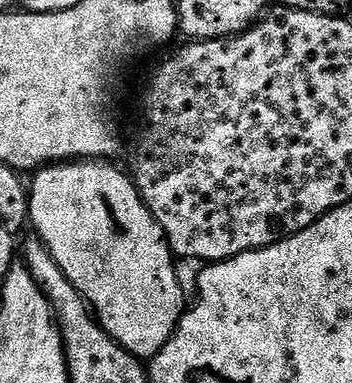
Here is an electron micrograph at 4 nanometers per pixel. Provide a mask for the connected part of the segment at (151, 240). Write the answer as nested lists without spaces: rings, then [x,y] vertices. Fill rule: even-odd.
[[[75,159],[65,163],[51,163],[37,170],[33,177],[34,182],[31,180],[28,185],[30,190],[29,224],[32,229],[34,225],[33,232],[48,247],[48,251],[52,255],[52,259],[56,259],[60,271],[64,271],[64,275],[68,275],[71,283],[82,292],[82,296],[86,298],[86,304],[90,306],[94,316],[97,317],[102,330],[116,343],[124,346],[133,357],[149,359],[156,356],[164,347],[164,343],[168,343],[168,339],[172,339],[172,335],[178,329],[178,324],[184,312],[184,304],[182,305],[184,285],[180,280],[180,273],[174,270],[176,257],[170,248],[169,241],[166,239],[166,233],[162,230],[156,218],[150,214],[150,208],[142,202],[142,196],[138,194],[138,188],[134,186],[133,180],[127,174],[125,177],[114,166],[114,163],[107,163],[102,159]]]

